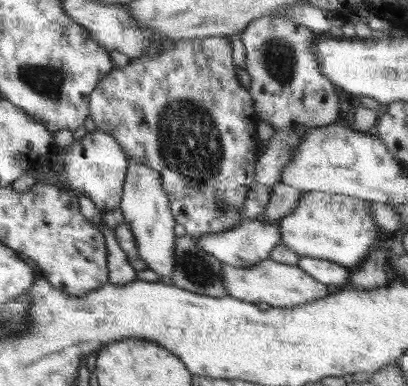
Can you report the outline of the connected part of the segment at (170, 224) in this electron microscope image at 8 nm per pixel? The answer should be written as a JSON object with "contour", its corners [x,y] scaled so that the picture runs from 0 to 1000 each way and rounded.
{"contour":[[[328,412],[314,415],[314,451],[304,469],[304,505],[292,539],[301,547],[304,575],[326,601],[338,663],[355,674],[363,697],[395,712],[397,725],[412,733],[431,692],[429,588],[431,573],[414,531],[414,513],[397,487],[390,448],[350,425],[336,425]]]}

